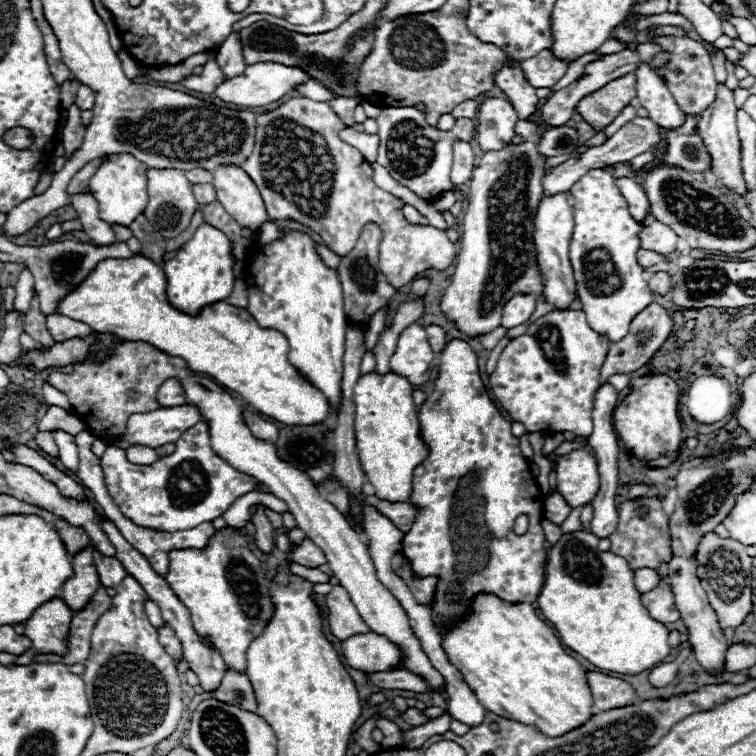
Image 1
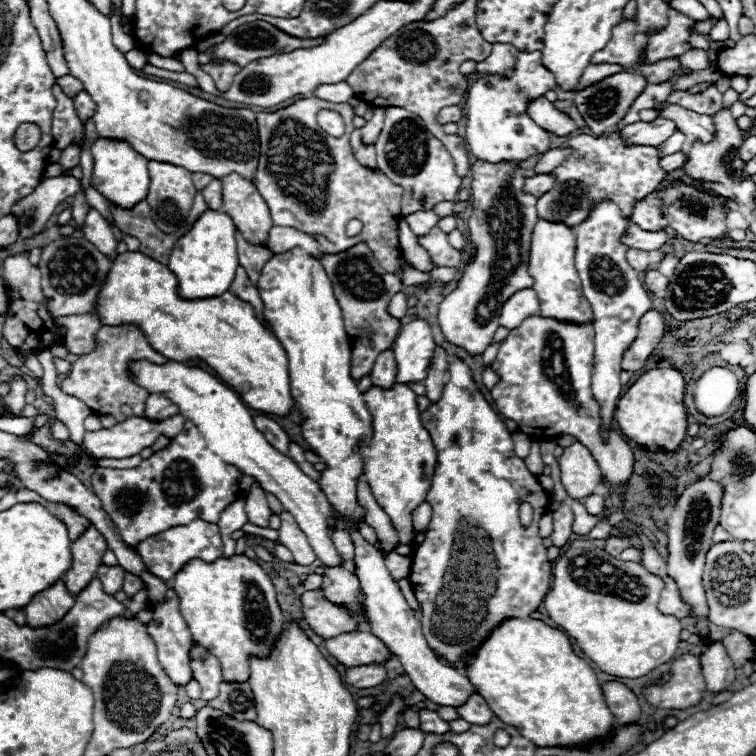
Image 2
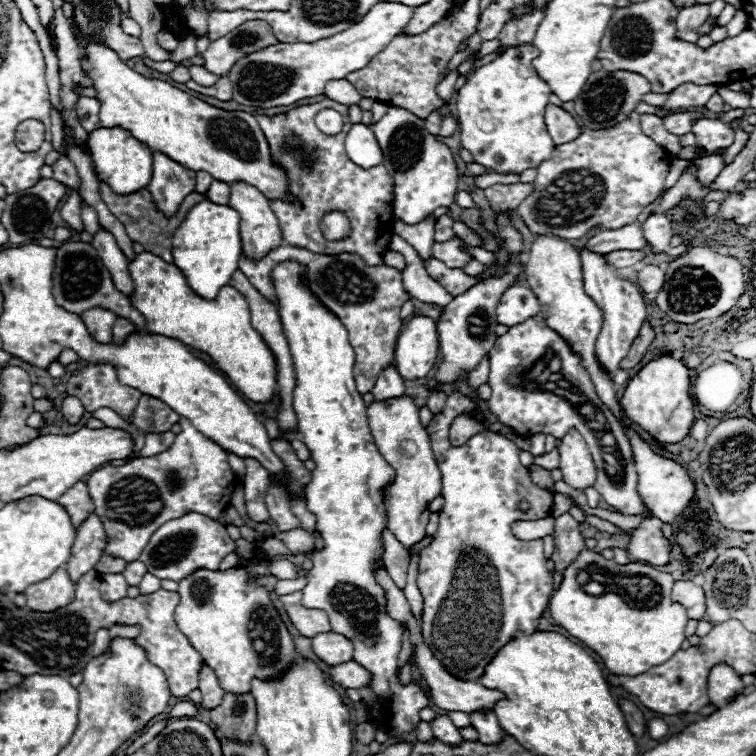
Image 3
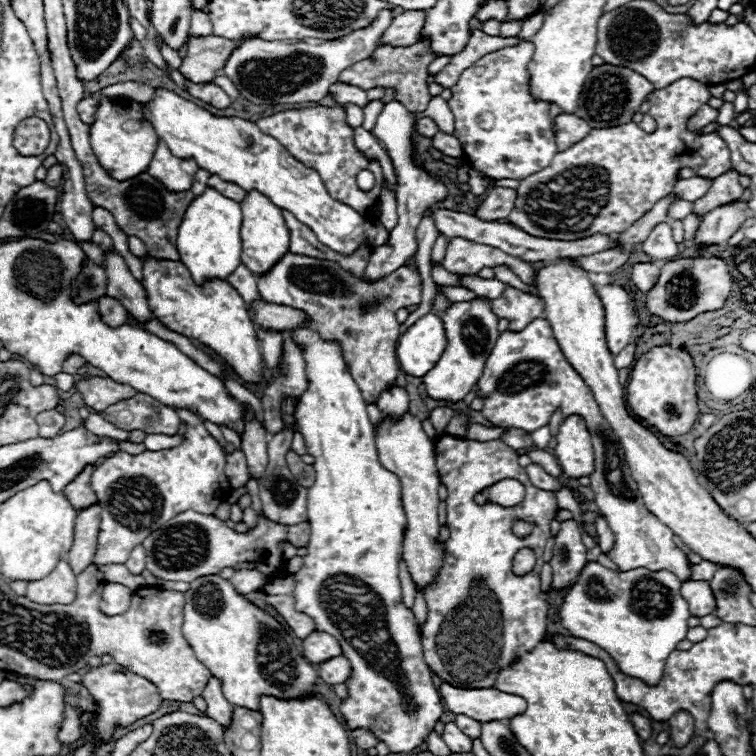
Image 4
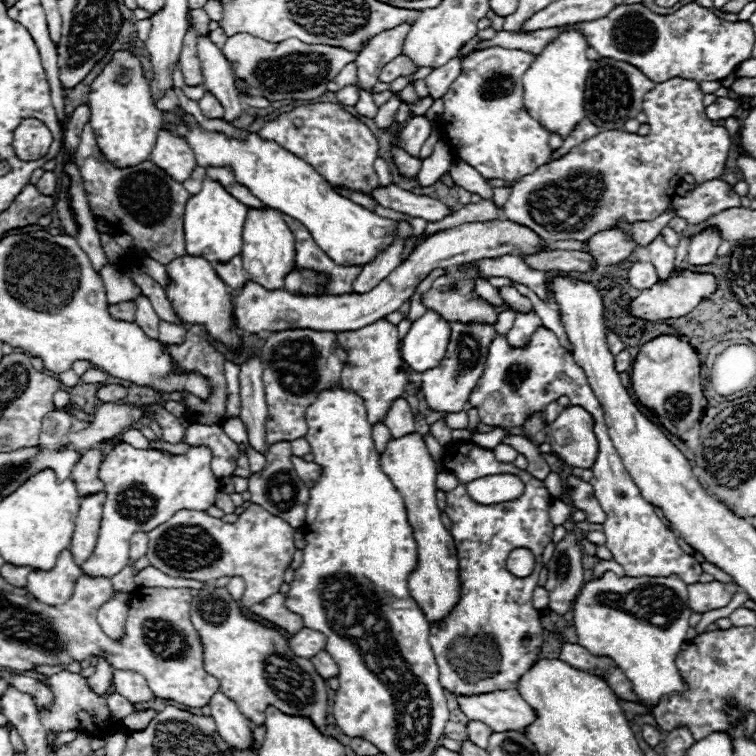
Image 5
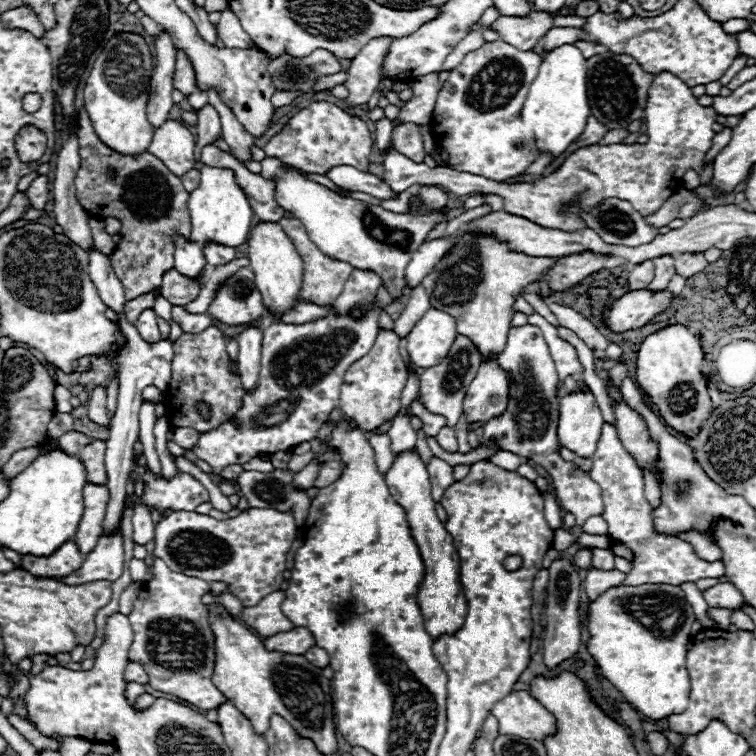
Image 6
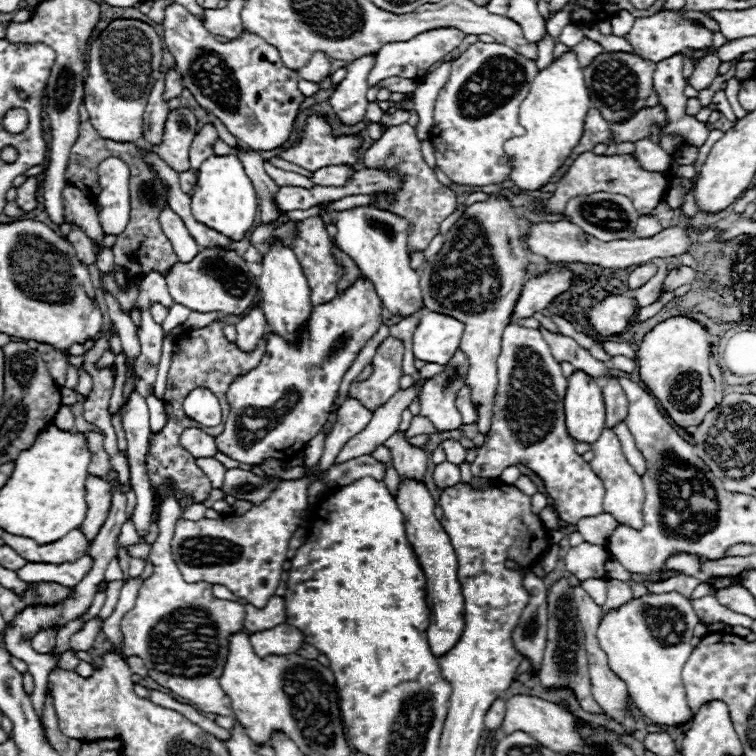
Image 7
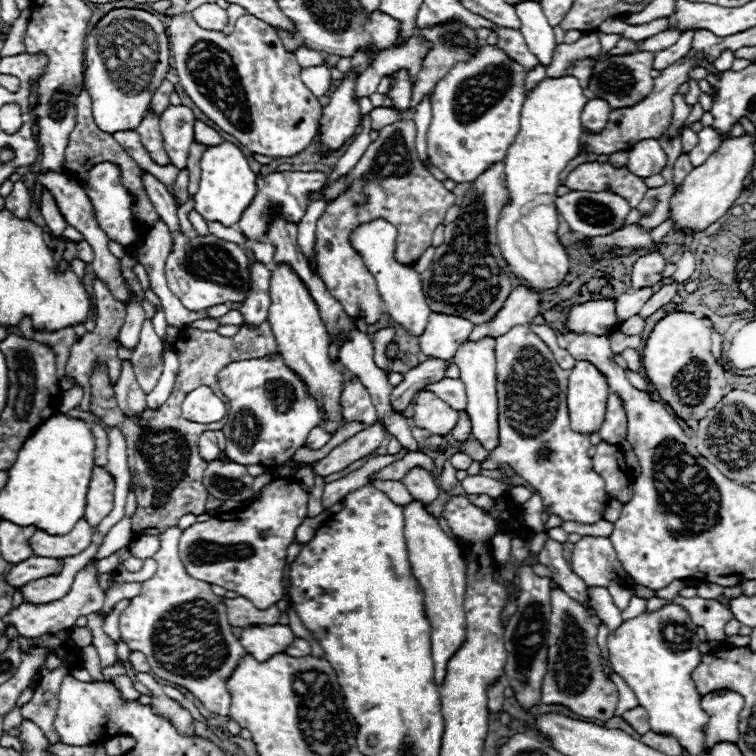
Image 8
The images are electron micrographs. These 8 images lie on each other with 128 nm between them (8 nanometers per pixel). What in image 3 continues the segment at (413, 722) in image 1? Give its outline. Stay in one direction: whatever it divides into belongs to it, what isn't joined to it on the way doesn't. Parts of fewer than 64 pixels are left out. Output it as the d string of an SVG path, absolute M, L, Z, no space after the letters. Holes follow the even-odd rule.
M438 716L434 722L430 722L430 726L432 726L434 736L436 736L440 742L448 744L448 746L456 746L456 744L460 744L460 742L464 740L464 738L460 736L460 730L452 724L452 720L450 720L448 716Z

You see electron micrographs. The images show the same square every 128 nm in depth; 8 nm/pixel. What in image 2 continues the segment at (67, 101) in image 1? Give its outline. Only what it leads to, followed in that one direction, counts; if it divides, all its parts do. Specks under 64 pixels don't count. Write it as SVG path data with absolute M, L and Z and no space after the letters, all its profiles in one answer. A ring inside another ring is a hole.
M70 74L57 79L57 83L63 92L70 98L73 98L78 92L83 90L82 83Z

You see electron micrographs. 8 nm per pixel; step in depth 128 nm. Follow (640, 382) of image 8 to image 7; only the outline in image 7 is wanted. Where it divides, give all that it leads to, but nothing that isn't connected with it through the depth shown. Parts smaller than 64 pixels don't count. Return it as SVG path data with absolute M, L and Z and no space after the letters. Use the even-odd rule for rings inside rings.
M614 356L614 358L612 358L612 366L614 366L616 370L620 370L620 372L626 372L626 374L632 374L632 372L636 370L634 360L630 360L630 358L626 358L626 356Z

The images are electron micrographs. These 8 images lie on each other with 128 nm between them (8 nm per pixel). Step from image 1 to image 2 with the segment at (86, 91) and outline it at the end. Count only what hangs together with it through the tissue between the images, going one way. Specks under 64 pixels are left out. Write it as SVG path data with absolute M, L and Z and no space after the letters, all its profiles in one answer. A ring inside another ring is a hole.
M82 90L82 92L78 92L78 94L74 96L74 110L76 110L76 114L80 116L80 120L88 120L88 118L94 116L96 104L94 104L94 100L90 98L90 94Z

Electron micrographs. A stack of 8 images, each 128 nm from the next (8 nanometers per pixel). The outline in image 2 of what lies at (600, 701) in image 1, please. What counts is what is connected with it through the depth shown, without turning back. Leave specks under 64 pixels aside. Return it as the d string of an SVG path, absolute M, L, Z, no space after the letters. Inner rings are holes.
M606 682L602 684L602 692L606 698L608 708L616 716L616 722L626 726L628 722L638 722L640 720L640 706L638 698L632 690L628 690L620 682Z

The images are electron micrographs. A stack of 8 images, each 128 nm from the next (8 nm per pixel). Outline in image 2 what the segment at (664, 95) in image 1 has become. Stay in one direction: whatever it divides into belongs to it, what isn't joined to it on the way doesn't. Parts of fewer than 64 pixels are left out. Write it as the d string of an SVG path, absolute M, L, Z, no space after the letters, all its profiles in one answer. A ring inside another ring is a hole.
M658 104L656 108L664 106L664 112L660 114L662 118L670 118L676 122L678 130L688 138L688 142L712 142L714 138L714 122L712 116L706 114L698 114L692 110L686 110L682 106L674 106L674 104Z

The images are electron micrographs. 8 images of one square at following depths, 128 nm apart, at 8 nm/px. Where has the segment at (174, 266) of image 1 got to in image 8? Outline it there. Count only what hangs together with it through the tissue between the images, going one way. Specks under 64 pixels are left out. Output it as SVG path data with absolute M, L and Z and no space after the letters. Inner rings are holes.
M224 140L218 146L210 146L202 154L200 170L200 188L194 196L196 212L202 214L206 220L218 220L224 226L234 226L256 194L256 174L250 170L246 154L236 144Z

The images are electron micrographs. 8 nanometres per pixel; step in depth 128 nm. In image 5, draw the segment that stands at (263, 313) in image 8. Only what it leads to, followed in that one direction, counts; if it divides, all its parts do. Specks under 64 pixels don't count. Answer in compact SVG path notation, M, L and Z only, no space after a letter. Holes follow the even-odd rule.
M250 356L244 360L240 368L240 418L248 426L250 444L260 450L268 452L264 442L264 420L266 420L266 400L264 400L264 382L262 382L262 362L258 356Z

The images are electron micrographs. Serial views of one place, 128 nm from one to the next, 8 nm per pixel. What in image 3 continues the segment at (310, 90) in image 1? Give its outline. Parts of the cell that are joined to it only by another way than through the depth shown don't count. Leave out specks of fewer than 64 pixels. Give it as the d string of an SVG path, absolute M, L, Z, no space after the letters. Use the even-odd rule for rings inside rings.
M332 80L326 84L324 88L324 96L330 100L336 100L340 104L358 104L362 100L362 96L358 94L358 90L348 82L348 80Z

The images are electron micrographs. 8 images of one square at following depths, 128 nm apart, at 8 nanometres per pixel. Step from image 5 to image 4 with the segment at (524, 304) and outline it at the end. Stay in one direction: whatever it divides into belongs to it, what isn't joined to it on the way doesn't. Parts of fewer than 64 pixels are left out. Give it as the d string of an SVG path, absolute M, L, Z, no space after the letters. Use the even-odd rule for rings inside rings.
M462 276L464 288L474 290L478 296L486 296L490 300L498 298L504 292L504 284L500 280L482 280L478 276Z

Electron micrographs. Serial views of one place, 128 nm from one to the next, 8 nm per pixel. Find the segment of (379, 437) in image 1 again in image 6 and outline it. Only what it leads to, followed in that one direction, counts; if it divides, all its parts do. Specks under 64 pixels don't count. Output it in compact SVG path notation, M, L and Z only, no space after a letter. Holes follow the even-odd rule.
M404 452L396 456L392 468L386 472L384 478L392 492L392 498L396 498L396 502L400 502L400 506L404 506L406 510L412 538L416 540L424 562L424 580L418 588L418 604L424 616L424 628L434 640L444 634L452 636L462 626L466 616L466 598L460 584L460 558L452 544L452 536L434 512L436 502L430 494L430 478L426 464L420 460L418 452Z

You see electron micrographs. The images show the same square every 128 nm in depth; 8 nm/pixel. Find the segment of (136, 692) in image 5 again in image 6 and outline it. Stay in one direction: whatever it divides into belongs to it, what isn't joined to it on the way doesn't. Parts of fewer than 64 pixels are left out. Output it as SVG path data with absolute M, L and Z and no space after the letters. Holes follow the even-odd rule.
M128 662L124 678L126 678L126 682L140 682L140 684L148 682L148 674L138 662Z

